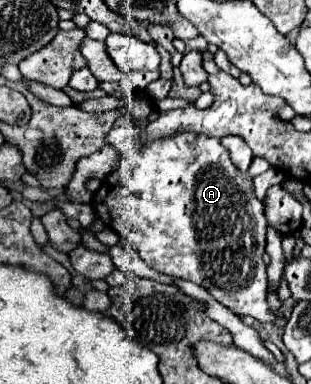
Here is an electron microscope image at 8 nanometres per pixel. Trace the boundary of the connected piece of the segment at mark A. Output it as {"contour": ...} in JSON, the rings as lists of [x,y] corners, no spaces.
{"contour":[[[138,125],[112,127],[106,135],[106,143],[116,147],[122,159],[116,171],[102,181],[92,197],[92,207],[98,217],[120,237],[128,239],[130,247],[148,267],[202,285],[216,301],[232,309],[236,315],[250,315],[262,323],[284,327],[286,319],[272,315],[266,303],[268,281],[266,263],[262,261],[266,247],[266,217],[264,205],[254,195],[252,179],[232,165],[228,149],[224,149],[218,139],[196,133],[176,133],[174,137],[148,141],[138,149],[136,137],[142,133],[140,129],[142,127]]]}

